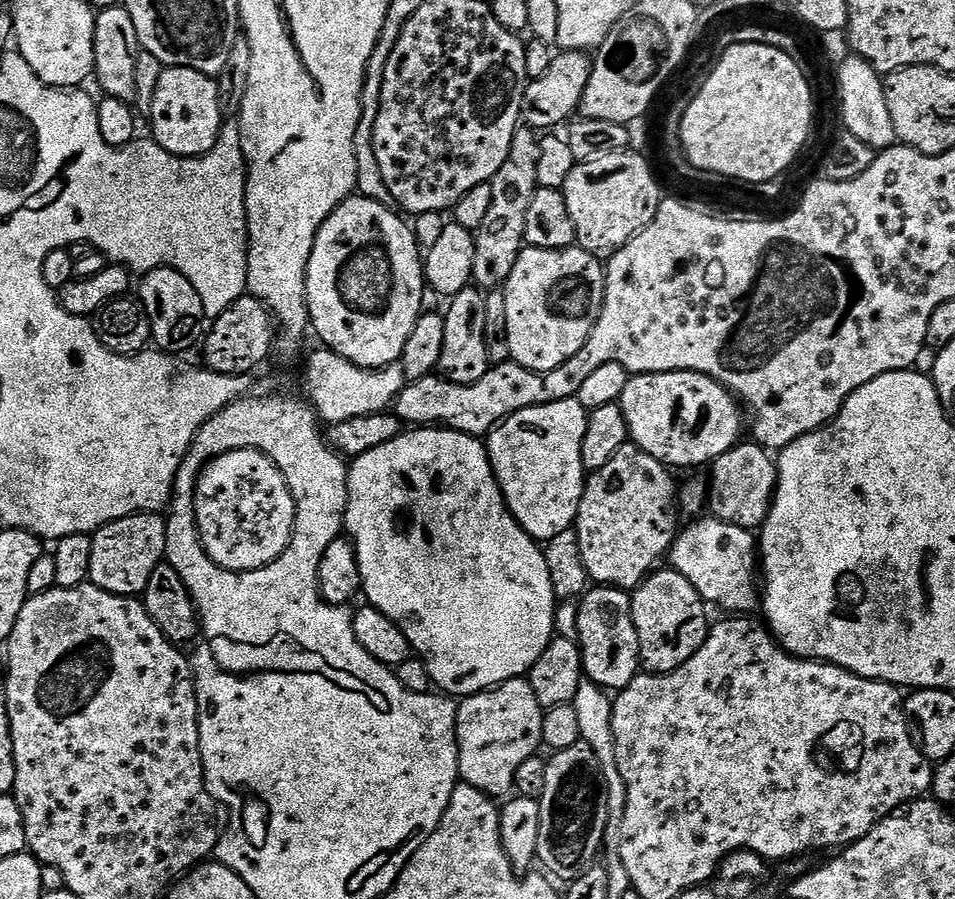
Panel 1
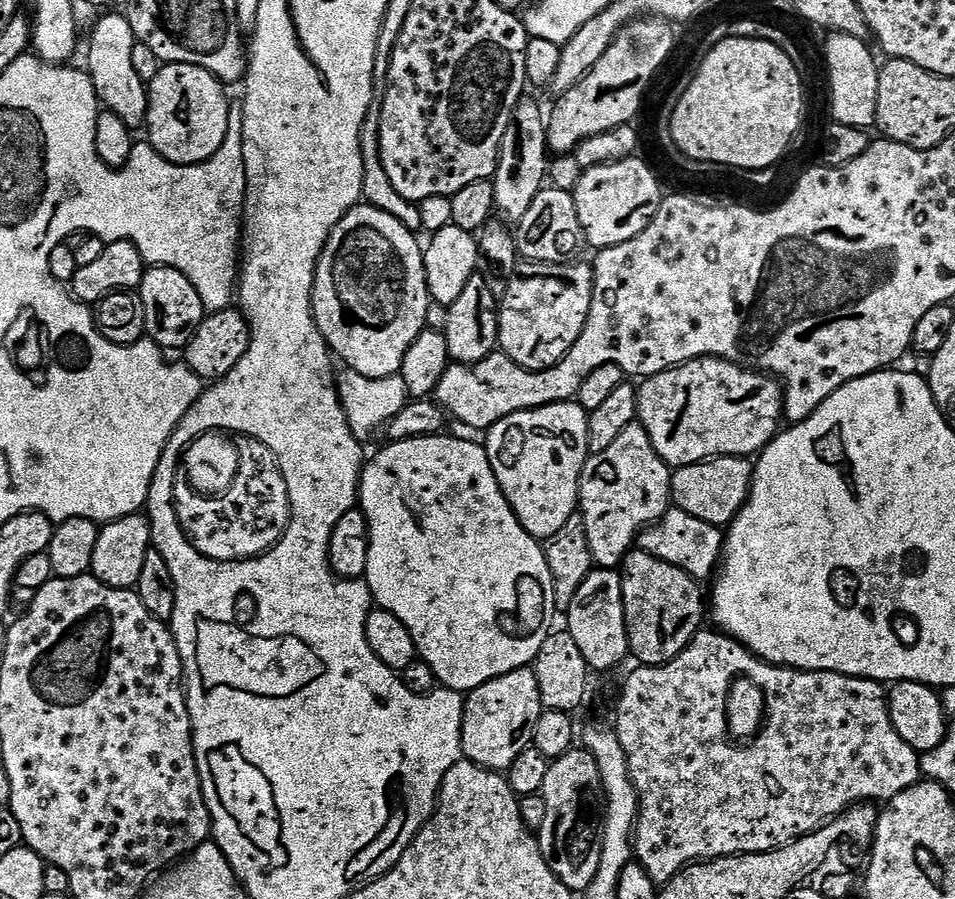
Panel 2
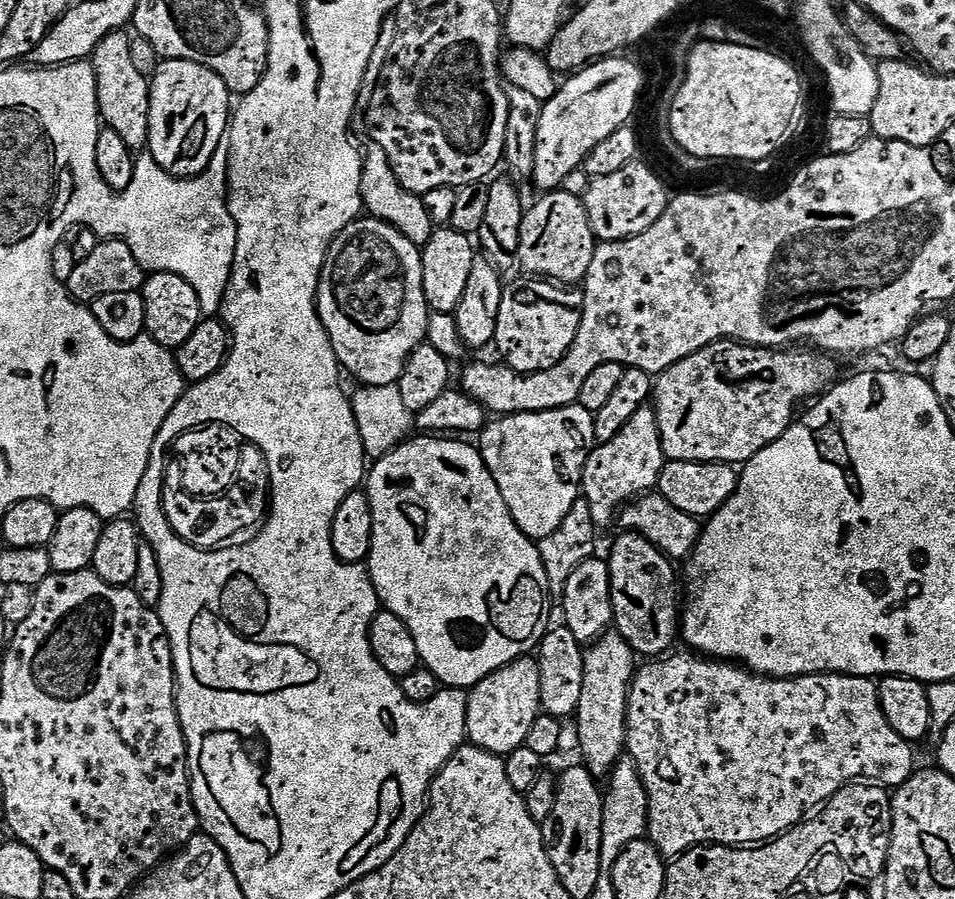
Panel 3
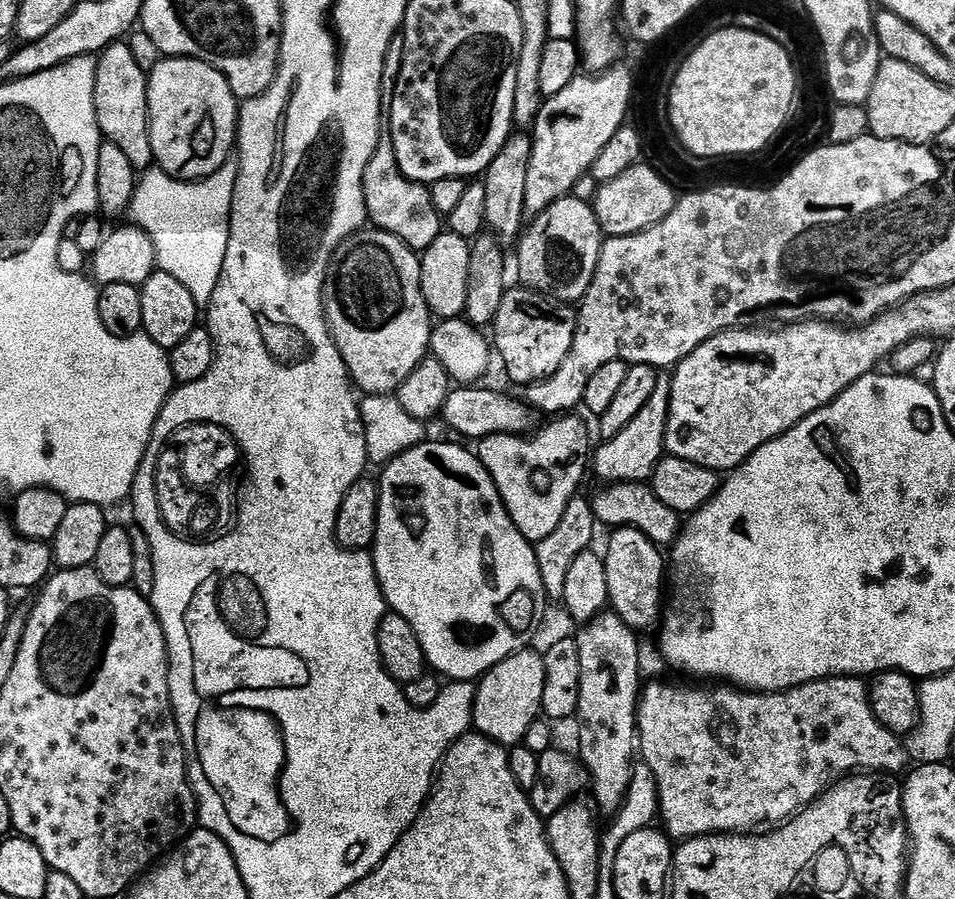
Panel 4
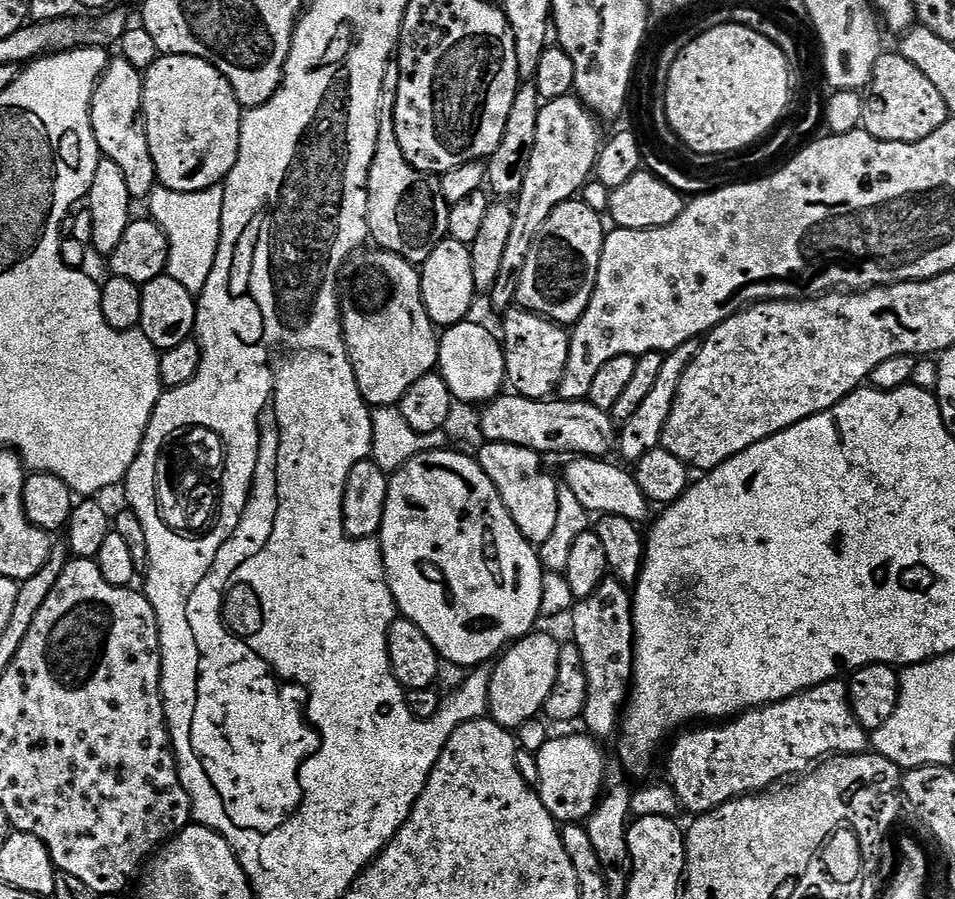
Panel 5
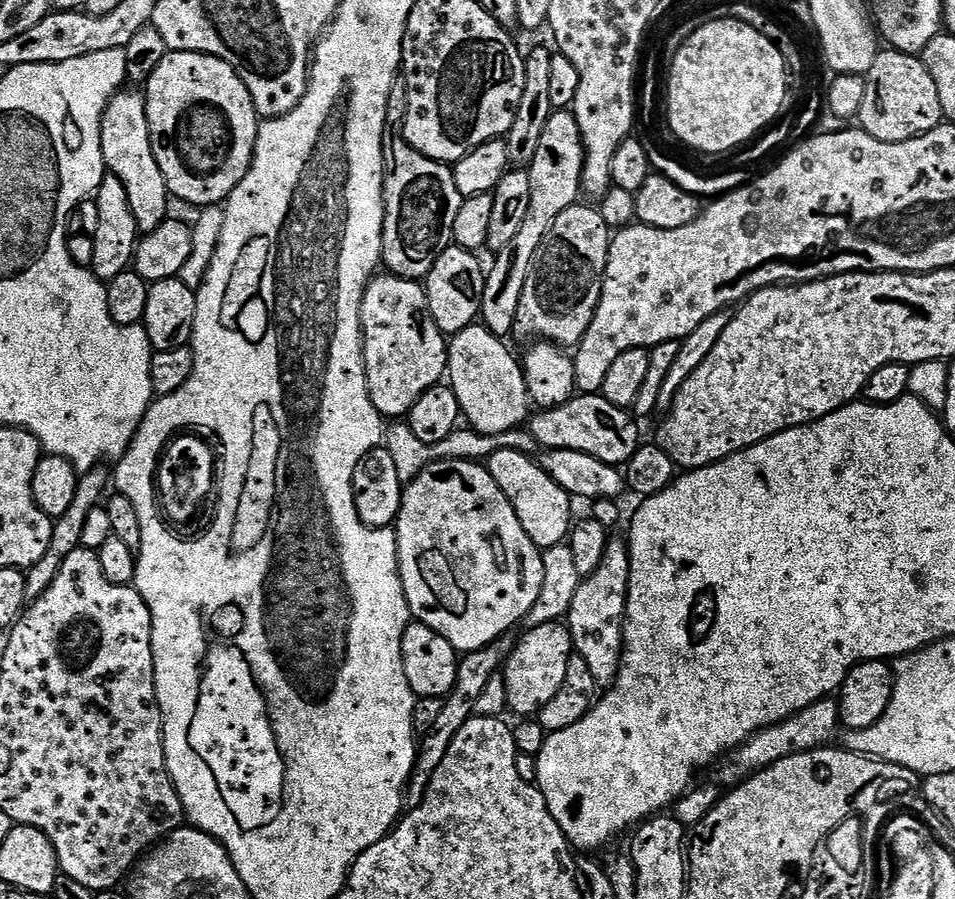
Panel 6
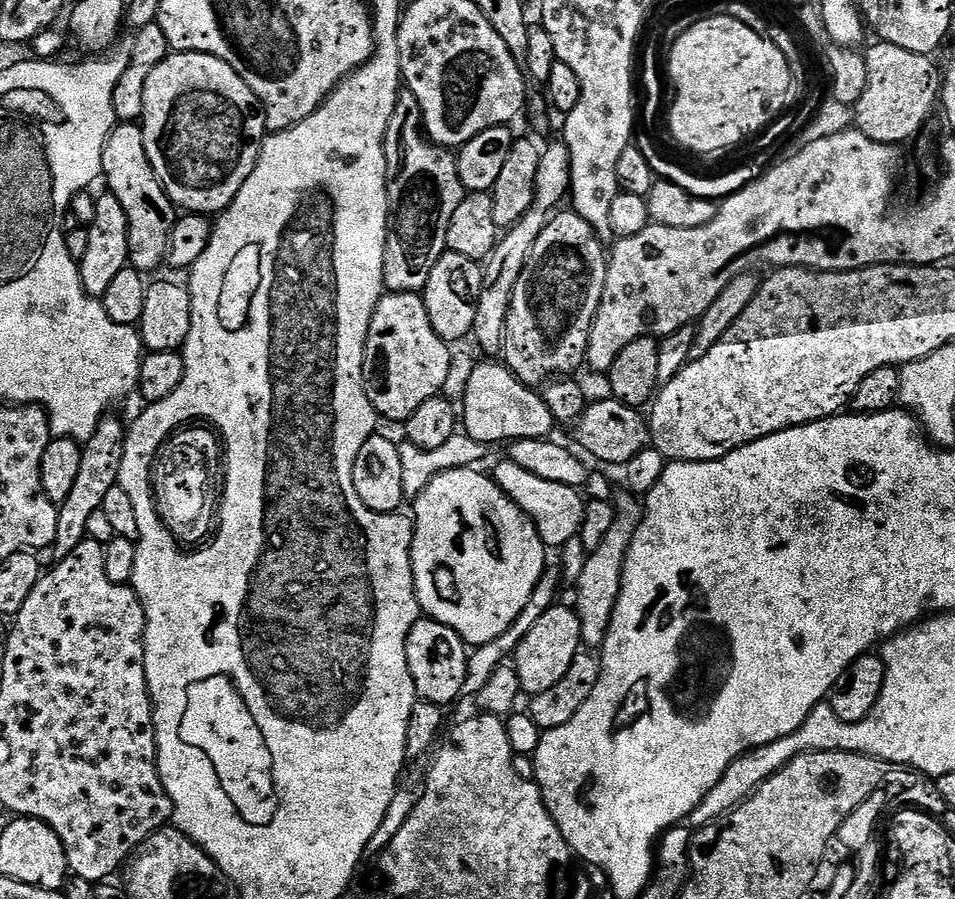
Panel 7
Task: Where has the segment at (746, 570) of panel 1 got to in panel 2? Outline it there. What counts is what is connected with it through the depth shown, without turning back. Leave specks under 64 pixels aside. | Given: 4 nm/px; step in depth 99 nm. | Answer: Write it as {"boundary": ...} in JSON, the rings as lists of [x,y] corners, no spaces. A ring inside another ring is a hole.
{"boundary":[[[675,506],[668,509],[656,524],[644,529],[638,537],[638,548],[654,558],[684,570],[686,574],[699,582],[711,581],[724,551],[725,533],[717,525],[702,522],[702,518],[694,518],[694,514],[686,514],[686,510]]]}

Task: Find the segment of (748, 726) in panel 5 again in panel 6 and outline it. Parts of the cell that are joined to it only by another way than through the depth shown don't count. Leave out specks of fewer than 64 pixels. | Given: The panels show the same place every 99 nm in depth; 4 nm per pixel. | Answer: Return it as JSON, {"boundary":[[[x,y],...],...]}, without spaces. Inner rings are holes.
{"boundary":[[[825,698],[806,706],[801,712],[782,722],[754,733],[745,744],[731,753],[730,759],[744,771],[744,774],[751,774],[760,771],[761,768],[768,768],[790,754],[811,752],[813,748],[831,745],[835,741],[832,739],[835,738],[836,731],[841,731],[841,728],[839,703],[835,699]]]}

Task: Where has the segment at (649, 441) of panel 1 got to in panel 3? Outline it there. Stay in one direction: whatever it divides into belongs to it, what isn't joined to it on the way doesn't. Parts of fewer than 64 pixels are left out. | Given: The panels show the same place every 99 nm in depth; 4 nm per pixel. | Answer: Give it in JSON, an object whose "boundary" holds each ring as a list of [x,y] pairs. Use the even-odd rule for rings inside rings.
{"boundary":[[[715,340],[712,344],[706,345],[702,350],[682,358],[674,366],[659,373],[654,380],[654,407],[656,409],[656,421],[662,438],[662,450],[668,460],[685,460],[686,462],[706,462],[707,464],[730,464],[743,466],[747,464],[758,450],[770,446],[786,429],[791,426],[794,417],[797,415],[796,407],[803,400],[811,401],[819,397],[837,379],[837,361],[833,357],[819,350],[781,350],[779,348],[756,348],[752,344],[738,344],[735,340]]]}

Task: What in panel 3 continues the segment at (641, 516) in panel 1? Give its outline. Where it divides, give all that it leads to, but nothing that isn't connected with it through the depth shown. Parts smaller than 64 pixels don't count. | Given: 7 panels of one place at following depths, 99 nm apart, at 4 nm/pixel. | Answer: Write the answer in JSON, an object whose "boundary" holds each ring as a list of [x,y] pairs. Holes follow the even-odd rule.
{"boundary":[[[652,406],[638,409],[634,418],[630,418],[630,422],[626,422],[626,426],[622,426],[622,430],[618,430],[618,434],[610,438],[610,442],[596,444],[589,451],[584,467],[582,496],[589,502],[597,529],[604,530],[611,520],[613,523],[629,502],[651,493],[659,485],[660,472],[665,463],[656,409]]]}

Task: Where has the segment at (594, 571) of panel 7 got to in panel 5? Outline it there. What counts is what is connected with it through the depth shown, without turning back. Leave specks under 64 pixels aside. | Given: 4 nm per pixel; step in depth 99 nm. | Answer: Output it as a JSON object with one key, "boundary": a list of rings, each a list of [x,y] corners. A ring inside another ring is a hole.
{"boundary":[[[606,578],[594,594],[584,600],[576,600],[570,612],[571,639],[578,646],[578,654],[582,654],[582,666],[586,666],[588,683],[582,724],[596,738],[617,735],[622,724],[622,709],[630,695],[632,659],[636,657],[632,598],[629,585],[615,578]]]}

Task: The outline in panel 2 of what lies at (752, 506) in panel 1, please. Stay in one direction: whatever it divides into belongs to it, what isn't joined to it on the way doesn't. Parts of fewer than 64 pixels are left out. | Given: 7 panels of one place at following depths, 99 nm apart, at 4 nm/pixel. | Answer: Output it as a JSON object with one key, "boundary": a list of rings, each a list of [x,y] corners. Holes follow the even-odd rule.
{"boundary":[[[716,456],[700,464],[687,464],[672,473],[672,503],[677,508],[717,526],[727,526],[743,510],[752,489],[751,459],[743,456]]]}

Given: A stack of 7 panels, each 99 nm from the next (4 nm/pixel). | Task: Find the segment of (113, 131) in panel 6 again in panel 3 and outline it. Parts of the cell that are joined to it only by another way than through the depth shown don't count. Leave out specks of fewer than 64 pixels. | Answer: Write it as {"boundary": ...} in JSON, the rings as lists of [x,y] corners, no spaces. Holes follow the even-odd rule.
{"boundary":[[[127,31],[110,34],[98,42],[90,63],[96,75],[96,101],[103,127],[114,130],[114,134],[120,135],[126,141],[126,146],[133,150],[144,150],[148,147],[150,130],[150,80],[138,74],[137,68],[133,67],[130,46],[131,39]]]}

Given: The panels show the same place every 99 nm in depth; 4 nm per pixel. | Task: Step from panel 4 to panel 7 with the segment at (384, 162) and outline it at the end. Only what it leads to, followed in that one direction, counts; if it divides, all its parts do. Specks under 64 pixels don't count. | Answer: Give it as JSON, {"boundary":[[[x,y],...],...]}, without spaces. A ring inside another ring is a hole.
{"boundary":[[[401,91],[384,139],[384,153],[392,183],[390,204],[394,209],[384,259],[384,287],[388,292],[420,294],[426,282],[430,282],[430,273],[438,266],[438,258],[448,251],[446,230],[450,230],[450,217],[458,210],[458,202],[464,200],[466,193],[456,156],[428,139],[422,106],[418,106],[418,98],[414,98],[412,92]]]}

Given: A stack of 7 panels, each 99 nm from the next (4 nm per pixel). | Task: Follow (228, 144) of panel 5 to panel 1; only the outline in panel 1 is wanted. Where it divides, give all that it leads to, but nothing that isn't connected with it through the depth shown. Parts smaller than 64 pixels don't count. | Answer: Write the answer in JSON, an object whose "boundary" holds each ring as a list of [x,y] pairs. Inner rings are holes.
{"boundary":[[[165,67],[158,78],[150,113],[157,144],[175,156],[205,156],[220,136],[220,88],[211,76],[193,68]]]}

